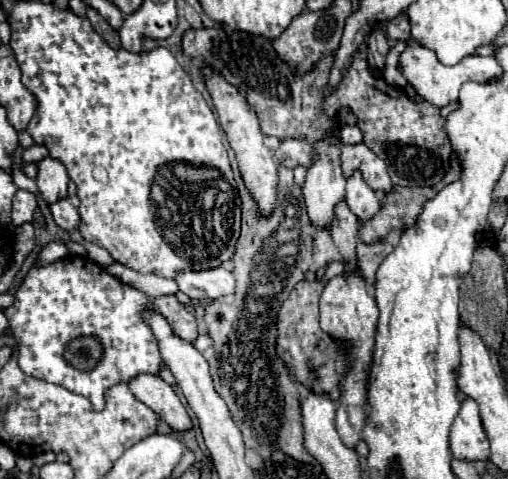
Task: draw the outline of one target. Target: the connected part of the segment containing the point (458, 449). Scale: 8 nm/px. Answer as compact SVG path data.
M467 398L461 404L461 410L451 424L449 444L451 444L451 454L457 460L467 460L467 462L489 460L489 440L481 426L479 406L475 400Z

